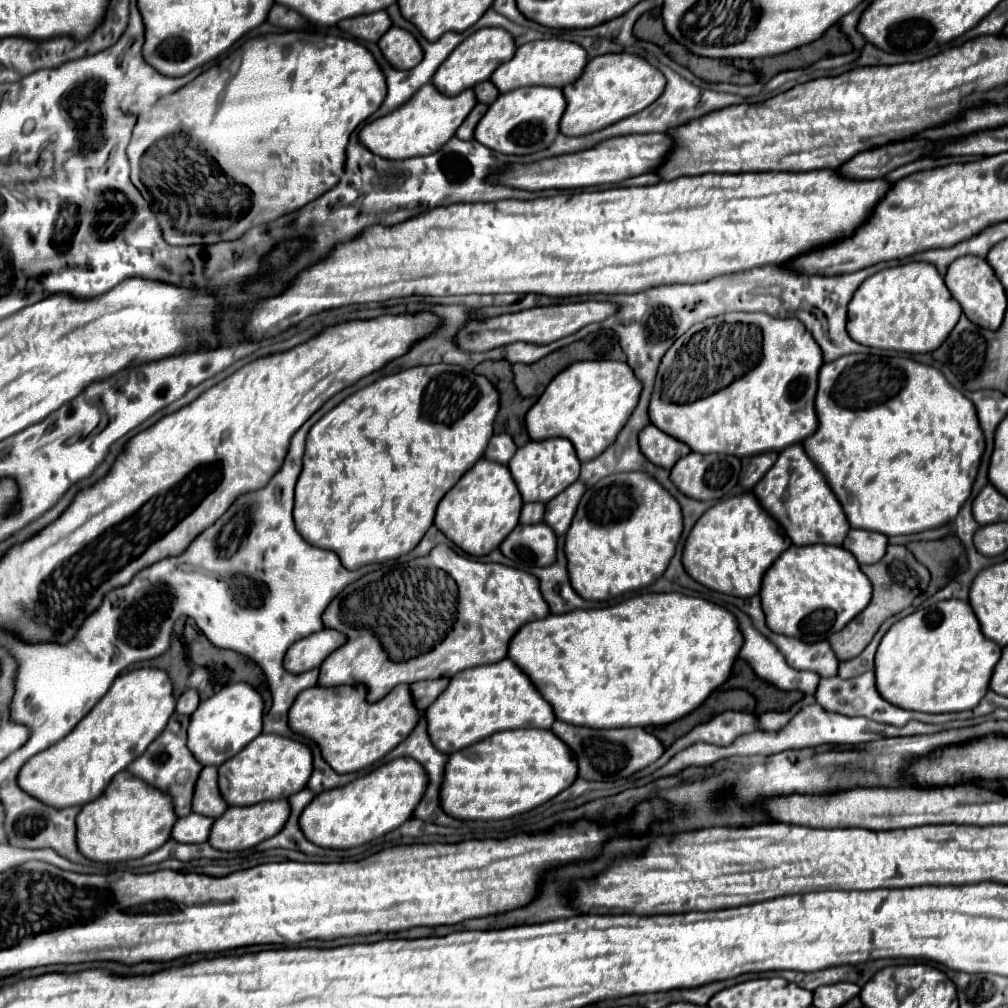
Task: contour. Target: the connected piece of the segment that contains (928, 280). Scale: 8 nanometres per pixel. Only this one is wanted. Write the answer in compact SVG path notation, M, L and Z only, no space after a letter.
M913 261L883 269L865 279L849 303L847 331L867 347L905 353L935 351L961 317L961 307L949 293L943 277L931 263Z

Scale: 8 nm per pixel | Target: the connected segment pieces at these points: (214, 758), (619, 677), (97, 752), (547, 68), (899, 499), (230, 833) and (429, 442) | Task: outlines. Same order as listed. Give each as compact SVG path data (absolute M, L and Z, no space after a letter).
M247 683L225 685L219 693L199 703L197 711L189 717L187 729L187 749L201 765L219 767L233 755L237 755L247 743L251 743L261 733L263 719L263 699L261 695Z
M643 593L629 599L623 599L617 605L601 607L601 609L575 609L565 615L547 615L547 619L531 621L521 627L509 641L507 657L531 679L533 687L541 693L541 697L553 707L555 719L591 727L593 729L609 729L622 727L647 727L647 725L667 725L671 721L677 721L697 709L721 683L727 681L731 667L737 659L737 647L741 645L741 633L737 631L737 619L733 619L733 613L729 613L725 607L719 607L711 601L689 597L683 593Z
M135 669L119 675L105 697L61 741L31 757L17 775L17 785L37 801L65 809L97 799L109 781L157 739L175 711L173 685L161 669Z
M549 39L549 41L533 41L525 43L517 49L515 57L503 65L499 65L489 81L497 87L497 91L505 93L517 87L527 87L527 85L545 85L545 87L565 87L567 83L573 83L581 73L587 63L587 53L581 45L571 43L571 41L559 41L559 39Z
M851 353L843 355L841 359L835 359L833 363L823 363L819 369L819 379L817 379L817 395L815 395L815 411L817 411L817 431L809 435L803 441L803 447L807 445L807 457L817 465L817 469L823 473L825 481L829 483L831 491L839 499L847 521L853 529L867 529L875 533L883 533L887 537L891 535L911 535L911 533L921 533L927 529L937 529L957 517L957 511L961 505L967 501L971 495L971 487L981 463L981 455L985 451L985 439L983 431L977 421L977 411L973 403L963 397L955 387L951 387L943 373L931 365L917 363L907 357L883 357L883 355L867 355L867 353Z
M263 801L249 807L229 807L221 817L217 817L209 831L209 845L219 851L243 851L255 847L257 843L277 835L289 817L289 803L279 801Z
M427 365L427 367L411 367L405 371L399 371L395 375L383 377L375 383L371 383L365 389L359 389L345 401L341 401L337 407L327 411L307 433L307 449L303 457L303 471L295 485L295 527L301 533L301 537L307 539L307 543L335 551L343 563L345 569L359 569L369 563L383 563L387 559L397 559L405 553L409 553L425 535L425 531L433 525L437 503L443 499L443 495L459 481L459 477L469 471L485 453L485 447L493 435L493 421L499 411L499 393L497 389L487 381L483 375L473 375L473 371L467 371L459 365Z

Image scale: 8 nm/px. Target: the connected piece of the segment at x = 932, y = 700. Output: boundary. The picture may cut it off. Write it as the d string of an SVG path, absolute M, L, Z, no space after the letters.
M959 599L939 601L929 609L919 609L901 621L897 621L881 639L875 653L875 685L879 695L909 711L921 713L951 713L973 709L989 689L989 679L993 667L997 665L1001 647L989 639L979 629L979 621L971 611L971 605Z

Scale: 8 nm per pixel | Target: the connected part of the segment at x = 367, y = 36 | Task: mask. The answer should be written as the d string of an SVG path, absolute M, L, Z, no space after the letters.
M375 11L375 13L369 13L369 15L343 19L337 27L341 31L353 35L355 39L377 41L391 27L391 19L389 19L389 15L385 11Z

